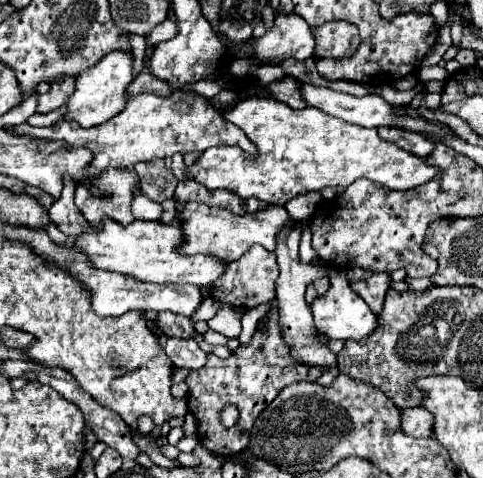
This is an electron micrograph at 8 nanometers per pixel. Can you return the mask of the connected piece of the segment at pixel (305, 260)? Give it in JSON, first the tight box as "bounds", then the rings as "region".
{"bounds":[300,222,316,264],"region":[[[302,222],[302,228],[304,228],[304,236],[302,236],[302,242],[300,242],[300,262],[302,264],[312,264],[312,260],[316,258],[316,254],[314,254],[314,250],[310,246],[312,234],[310,234],[306,222]]]}

